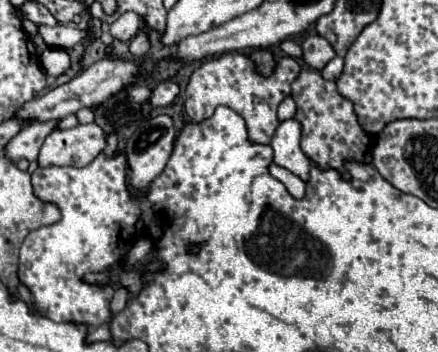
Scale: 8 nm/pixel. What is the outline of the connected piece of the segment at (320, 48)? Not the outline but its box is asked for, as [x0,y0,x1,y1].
[302,35,336,71]

